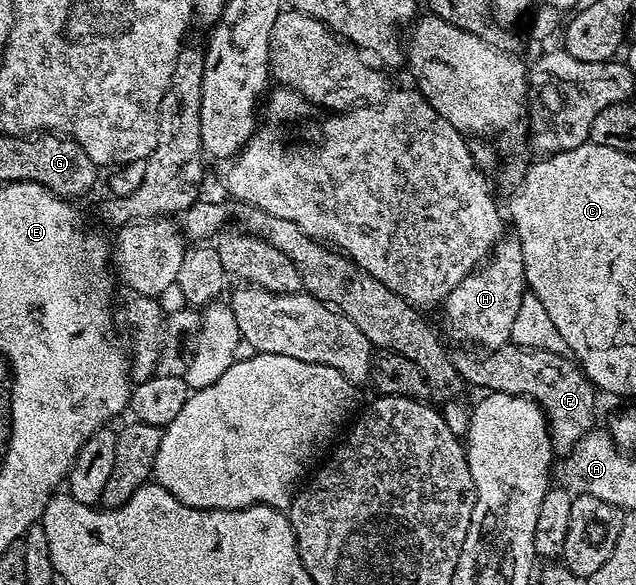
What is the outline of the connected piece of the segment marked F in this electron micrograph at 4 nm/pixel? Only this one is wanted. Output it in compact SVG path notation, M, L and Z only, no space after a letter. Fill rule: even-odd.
M511 344L481 353L481 358L475 358L471 352L473 353L468 348L455 351L454 361L460 377L465 383L472 385L473 382L476 386L485 386L485 391L521 394L523 398L530 398L538 403L548 417L553 455L566 456L597 425L598 391L571 357L549 350L527 350L524 346Z

